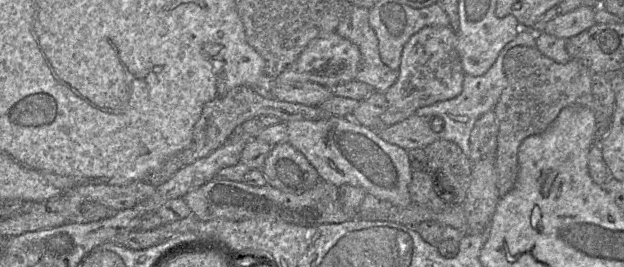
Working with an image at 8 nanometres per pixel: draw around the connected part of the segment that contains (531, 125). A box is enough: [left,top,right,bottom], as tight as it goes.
[493,46,594,196]

